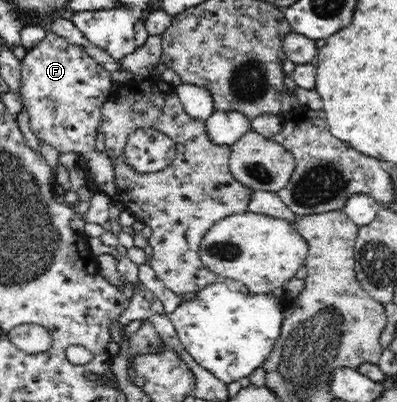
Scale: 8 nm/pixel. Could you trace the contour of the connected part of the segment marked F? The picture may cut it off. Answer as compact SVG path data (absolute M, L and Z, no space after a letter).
M48 31L46 37L37 46L28 49L22 59L19 93L37 139L56 148L59 154L74 152L76 164L86 173L85 182L91 190L116 198L112 161L104 150L95 150L97 130L102 120L101 105L111 96L113 82L111 73L87 55L83 47Z

